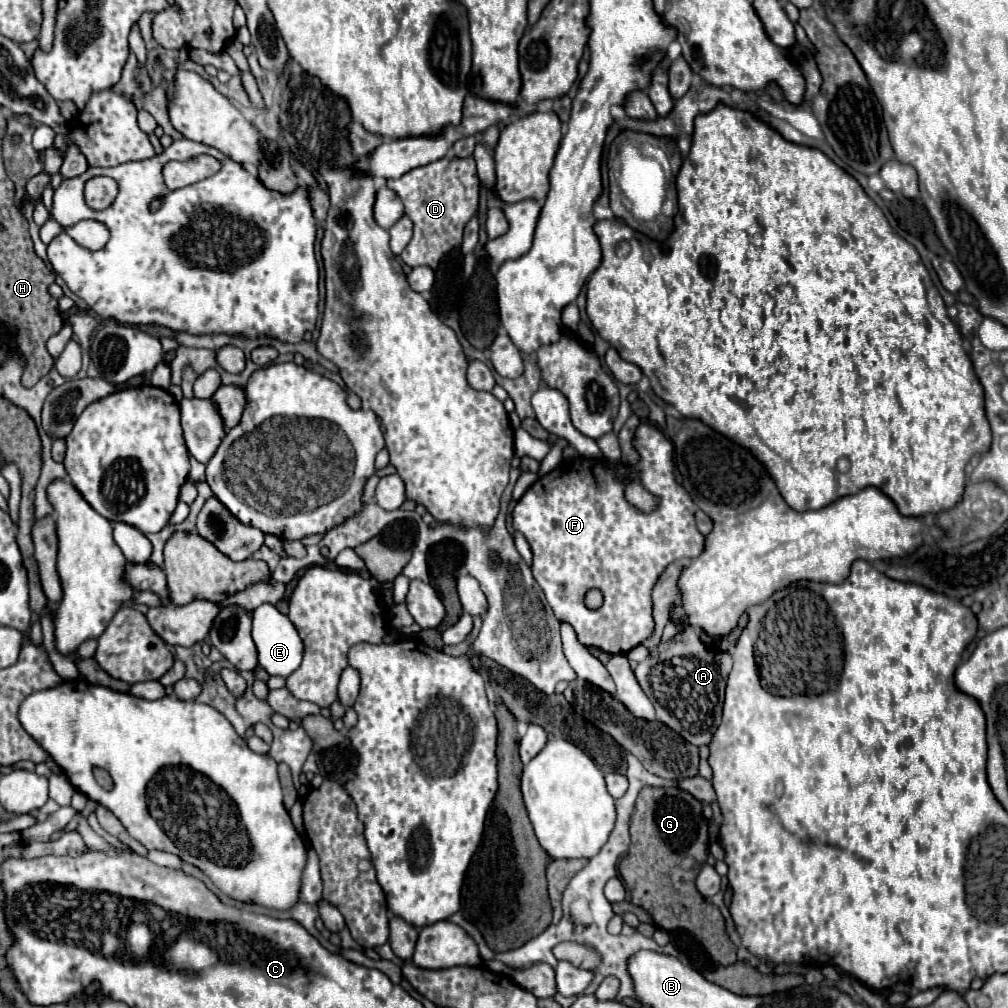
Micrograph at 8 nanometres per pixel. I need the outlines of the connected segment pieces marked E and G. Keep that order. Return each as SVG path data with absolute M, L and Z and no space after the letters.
M262 604L252 614L254 614L252 638L258 648L258 666L264 668L270 676L288 678L302 662L302 640L296 632L294 624L274 604Z
M646 786L640 790L636 800L636 810L632 812L632 818L630 818L630 848L626 858L620 862L618 872L632 894L632 902L636 906L646 908L660 928L664 930L682 928L692 932L702 942L702 946L710 952L710 956L718 964L726 966L736 962L736 948L732 946L732 942L724 932L724 918L718 912L718 908L714 908L712 904L706 904L706 900L698 894L694 886L694 878L708 856L708 824L702 816L702 804L690 794L686 792L682 794L684 794L682 800L678 800L678 788Z

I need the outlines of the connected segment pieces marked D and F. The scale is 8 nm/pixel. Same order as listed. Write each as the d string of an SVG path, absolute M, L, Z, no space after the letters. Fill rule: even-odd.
M444 156L436 162L406 172L398 180L388 180L388 188L400 196L404 214L414 224L414 236L400 254L400 260L410 268L428 266L436 270L440 260L460 246L464 226L478 212L480 180L476 176L474 156Z
M642 422L636 430L634 440L636 450L642 460L634 470L640 472L642 484L660 498L660 504L654 512L642 514L624 500L624 482L616 478L612 470L606 470L606 460L578 458L574 462L564 462L560 468L538 478L526 494L518 500L512 510L512 526L516 532L524 534L528 540L534 562L532 574L542 592L546 594L548 604L554 610L554 616L560 622L574 626L578 640L586 646L600 648L608 654L626 654L646 638L654 634L654 616L652 616L652 588L658 582L660 574L668 564L676 560L692 560L704 552L706 538L696 530L694 514L696 504L674 480L674 460L670 440L650 422ZM590 588L598 588L604 594L604 604L598 610L590 610L584 604L584 596Z

